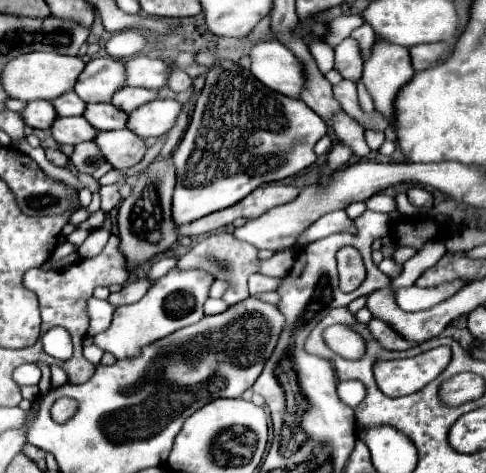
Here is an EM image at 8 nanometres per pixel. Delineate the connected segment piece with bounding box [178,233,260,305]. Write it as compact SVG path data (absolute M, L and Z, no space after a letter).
M230 233L210 235L210 237L206 237L206 239L198 241L184 257L178 259L178 267L180 267L180 269L212 267L212 275L214 275L216 279L226 279L226 281L230 281L230 287L228 287L228 291L224 293L224 301L226 301L228 305L236 305L236 303L240 303L240 301L244 301L244 299L250 297L246 281L248 281L248 275L252 275L252 273L258 271L258 263L260 263L260 259L258 259L258 249L252 247L252 245L248 245L248 243L242 243L242 241L232 239Z

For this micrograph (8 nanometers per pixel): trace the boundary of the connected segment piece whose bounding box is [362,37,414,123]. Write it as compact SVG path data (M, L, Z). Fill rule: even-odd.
M376 37L370 57L364 61L362 81L366 83L376 109L394 123L394 99L404 83L414 75L410 63L410 51L406 47L394 47Z

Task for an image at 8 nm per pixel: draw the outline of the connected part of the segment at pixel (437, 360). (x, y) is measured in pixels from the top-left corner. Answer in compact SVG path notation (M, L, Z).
M436 347L412 359L396 359L396 361L378 361L374 367L376 381L386 381L386 385L378 385L384 389L388 397L404 397L410 393L418 393L430 381L434 381L450 363L452 349Z

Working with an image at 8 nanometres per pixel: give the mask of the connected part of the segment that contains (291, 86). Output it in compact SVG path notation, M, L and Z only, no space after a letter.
M264 41L258 43L252 51L252 75L258 77L268 89L282 93L286 97L300 97L306 73L302 61L278 41Z

